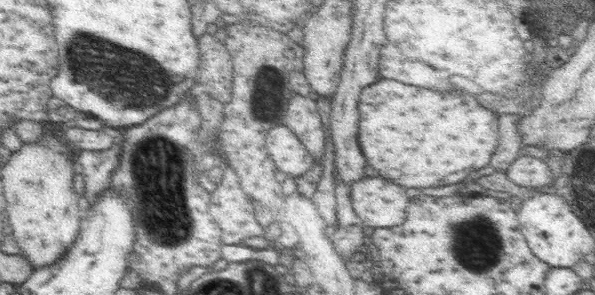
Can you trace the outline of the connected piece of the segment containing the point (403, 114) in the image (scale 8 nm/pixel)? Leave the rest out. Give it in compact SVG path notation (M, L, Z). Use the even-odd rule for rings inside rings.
M379 80L361 92L359 100L359 146L381 178L393 180L399 186L431 188L457 184L473 170L485 168L497 148L499 128L493 112L483 108L473 96L435 92L419 86L401 84L397 80Z

